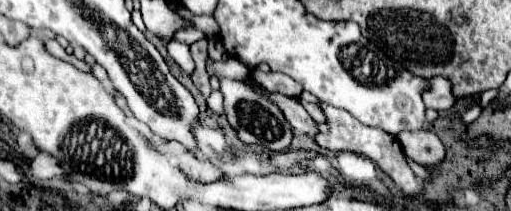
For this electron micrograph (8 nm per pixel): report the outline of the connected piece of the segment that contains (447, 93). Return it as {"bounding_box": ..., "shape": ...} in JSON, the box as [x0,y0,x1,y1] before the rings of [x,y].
{"bounding_box":[423,77,455,111],"shape":[[[443,77],[429,79],[429,89],[423,93],[423,101],[425,101],[425,107],[435,111],[449,109],[455,103],[455,97],[451,93],[451,83]]]}

